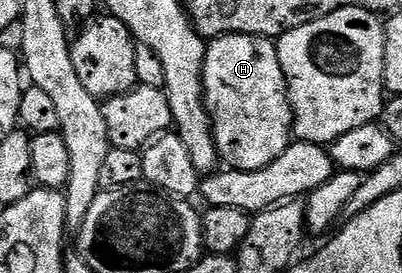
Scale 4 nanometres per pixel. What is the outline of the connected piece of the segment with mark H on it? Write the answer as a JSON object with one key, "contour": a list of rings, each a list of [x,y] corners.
{"contour":[[[222,35],[219,39],[212,39],[207,43],[207,56],[203,62],[203,93],[207,111],[211,114],[211,134],[215,136],[215,144],[219,150],[219,158],[228,168],[236,171],[252,171],[261,169],[290,147],[293,142],[293,116],[291,114],[291,101],[287,94],[287,78],[279,64],[279,49],[272,40],[262,39],[256,35]]]}

